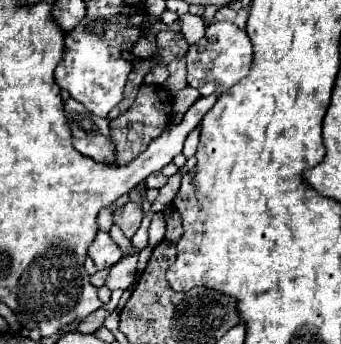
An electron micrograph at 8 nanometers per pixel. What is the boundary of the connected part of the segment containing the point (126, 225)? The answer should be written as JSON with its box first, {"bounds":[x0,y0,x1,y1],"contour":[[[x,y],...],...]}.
{"bounds":[114,201,144,239],"contour":[[[130,201],[114,213],[114,223],[124,231],[128,239],[132,239],[132,235],[138,231],[142,219],[144,219],[144,211],[142,204],[138,202]]]}

